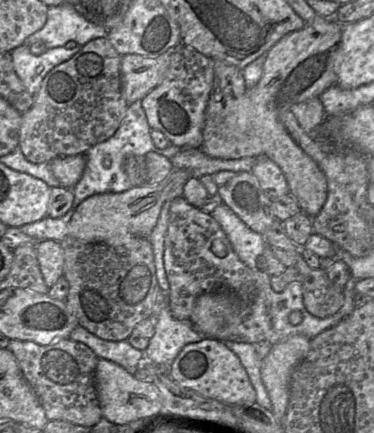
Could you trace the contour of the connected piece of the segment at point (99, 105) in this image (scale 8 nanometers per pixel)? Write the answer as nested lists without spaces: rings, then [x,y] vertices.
[[[107,37],[97,38],[84,44],[74,56],[54,67],[46,75],[39,92],[35,96],[32,107],[26,113],[22,114],[19,148],[27,160],[35,164],[43,162],[50,163],[57,157],[84,154],[92,146],[107,140],[115,134],[124,119],[128,108],[128,103],[123,96],[122,91],[121,58],[122,55],[116,51]]]

